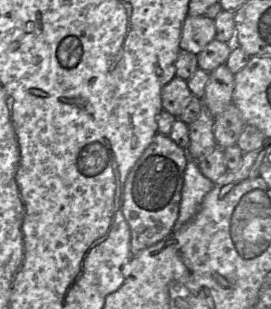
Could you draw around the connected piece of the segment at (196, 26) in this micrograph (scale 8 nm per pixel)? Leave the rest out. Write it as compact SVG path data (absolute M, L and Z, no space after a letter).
M187 16L183 22L180 38L180 49L199 54L215 39L214 20L206 16Z

